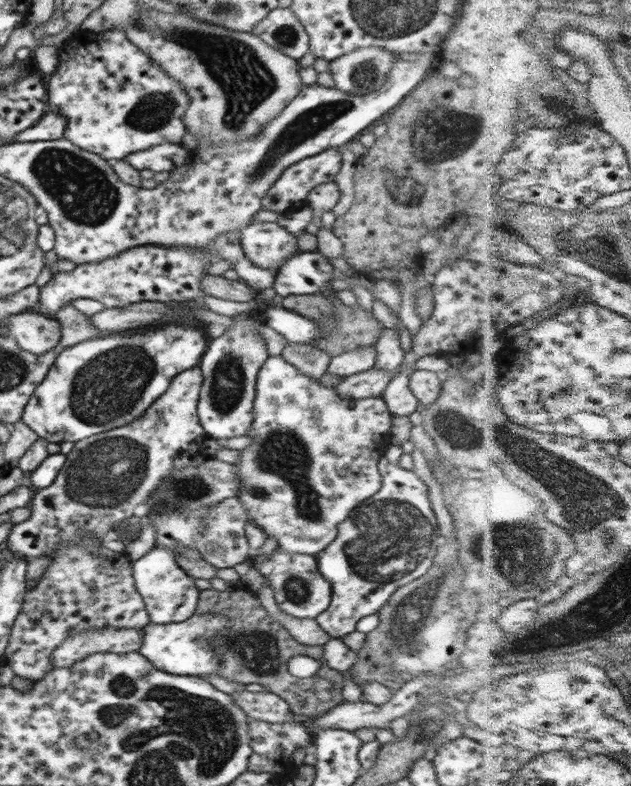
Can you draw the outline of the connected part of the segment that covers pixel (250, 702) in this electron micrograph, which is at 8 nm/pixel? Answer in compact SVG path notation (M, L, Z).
M243 690L230 696L248 718L256 719L256 721L281 724L296 720L290 703L270 690L260 693Z

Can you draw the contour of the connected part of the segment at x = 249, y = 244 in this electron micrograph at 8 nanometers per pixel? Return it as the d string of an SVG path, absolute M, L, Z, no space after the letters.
M258 222L258 224L249 225L241 230L239 240L244 258L264 270L279 270L286 261L300 253L297 237L280 223Z

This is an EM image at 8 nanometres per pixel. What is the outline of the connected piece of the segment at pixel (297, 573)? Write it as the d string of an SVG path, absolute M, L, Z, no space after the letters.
M276 548L274 549L274 555L271 555L270 558L264 557L257 550L253 553L253 557L252 565L257 568L257 572L263 578L270 582L274 592L274 600L284 613L299 619L315 619L329 607L332 584L318 571L315 555L290 553Z

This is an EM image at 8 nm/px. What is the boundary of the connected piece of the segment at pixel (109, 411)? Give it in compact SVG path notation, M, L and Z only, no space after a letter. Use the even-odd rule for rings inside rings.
M184 320L134 330L132 336L110 334L73 344L56 356L46 373L46 378L35 388L34 394L26 402L22 421L48 443L77 443L101 432L130 424L132 420L142 416L154 404L154 400L158 400L168 390L174 376L198 366L206 350L202 330L204 329L192 320Z

